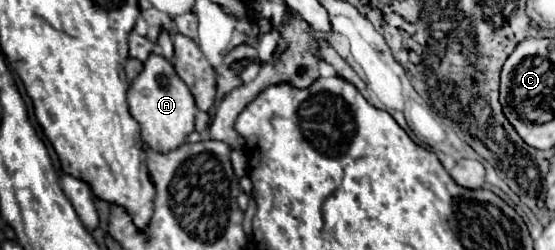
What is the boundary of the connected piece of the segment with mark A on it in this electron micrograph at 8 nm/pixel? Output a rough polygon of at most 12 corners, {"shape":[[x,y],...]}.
{"shape":[[151,53],[127,91],[143,141],[177,149],[195,129],[189,87]]}

